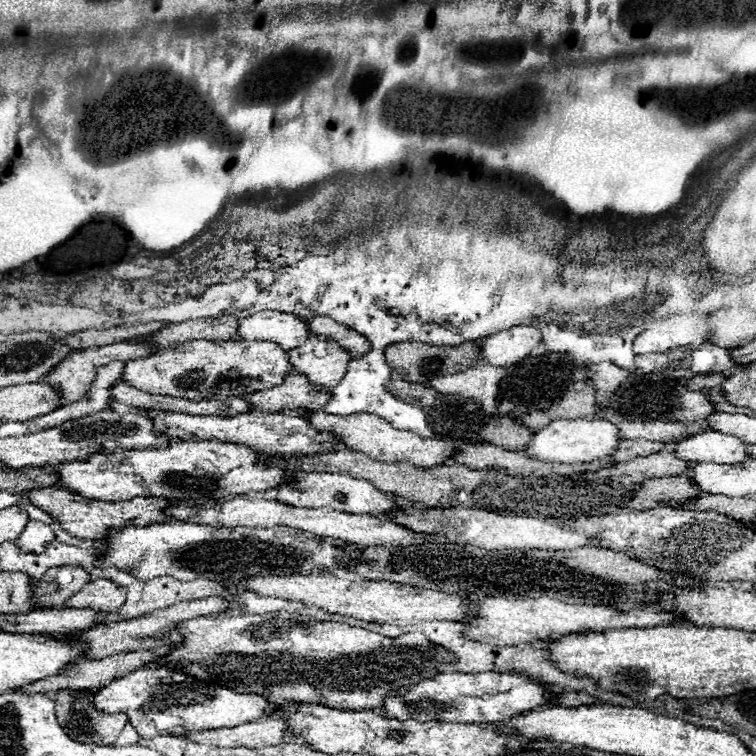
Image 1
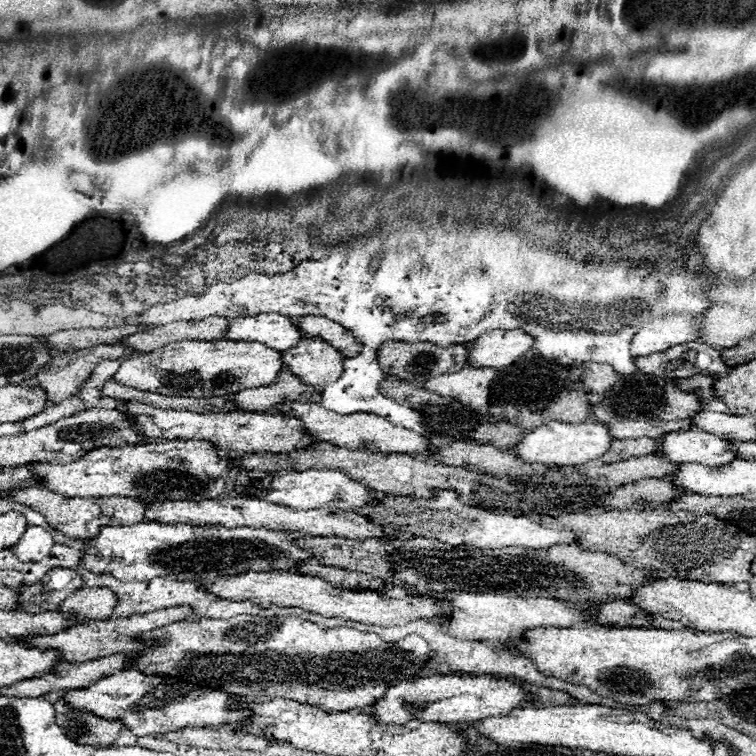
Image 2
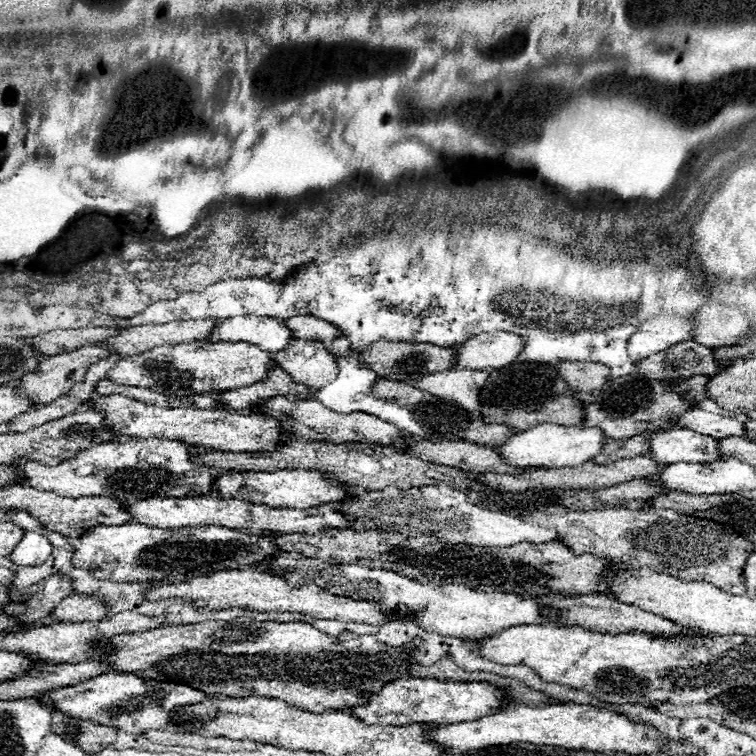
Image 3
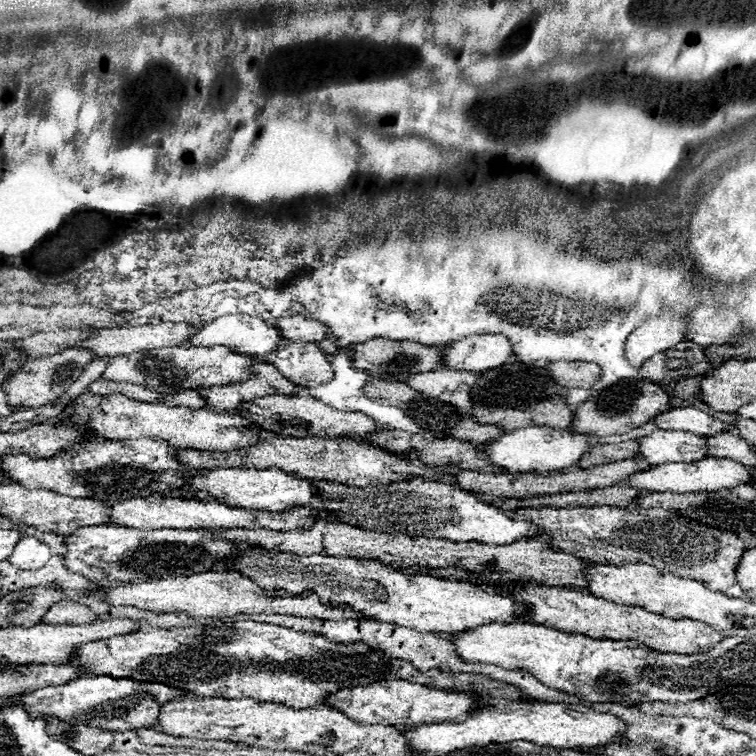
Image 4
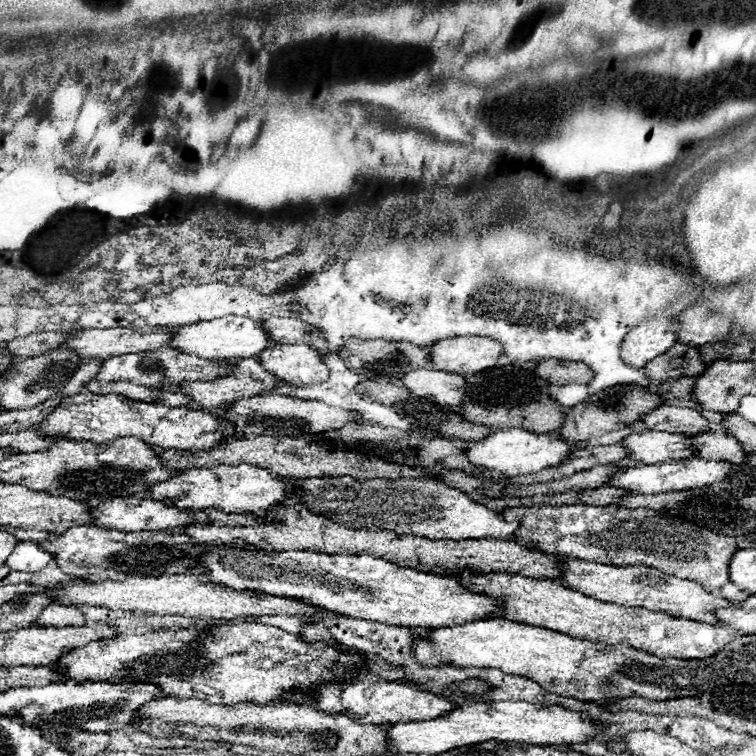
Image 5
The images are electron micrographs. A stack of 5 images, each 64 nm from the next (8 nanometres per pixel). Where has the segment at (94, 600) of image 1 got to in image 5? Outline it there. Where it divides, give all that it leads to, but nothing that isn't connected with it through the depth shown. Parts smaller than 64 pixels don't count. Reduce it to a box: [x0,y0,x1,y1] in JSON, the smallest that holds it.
[34,604,84,626]

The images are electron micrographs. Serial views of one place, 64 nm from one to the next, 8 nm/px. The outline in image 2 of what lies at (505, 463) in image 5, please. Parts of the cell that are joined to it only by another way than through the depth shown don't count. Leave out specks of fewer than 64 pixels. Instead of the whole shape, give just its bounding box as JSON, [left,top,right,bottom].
[514,422,612,466]

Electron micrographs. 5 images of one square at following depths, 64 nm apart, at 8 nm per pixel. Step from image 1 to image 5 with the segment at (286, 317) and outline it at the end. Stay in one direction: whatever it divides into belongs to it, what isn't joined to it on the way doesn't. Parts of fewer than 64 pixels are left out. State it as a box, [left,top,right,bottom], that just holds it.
[170,316,270,360]

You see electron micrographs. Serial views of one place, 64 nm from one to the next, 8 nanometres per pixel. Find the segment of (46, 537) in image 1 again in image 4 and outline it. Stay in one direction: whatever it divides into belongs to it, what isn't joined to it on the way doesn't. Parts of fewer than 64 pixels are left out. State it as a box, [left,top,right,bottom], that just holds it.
[8,536,52,570]

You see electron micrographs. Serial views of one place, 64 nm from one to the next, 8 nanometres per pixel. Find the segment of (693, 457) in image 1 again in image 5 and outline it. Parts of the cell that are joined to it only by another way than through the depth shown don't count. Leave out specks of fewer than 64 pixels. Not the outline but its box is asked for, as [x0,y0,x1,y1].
[622,430,692,462]

